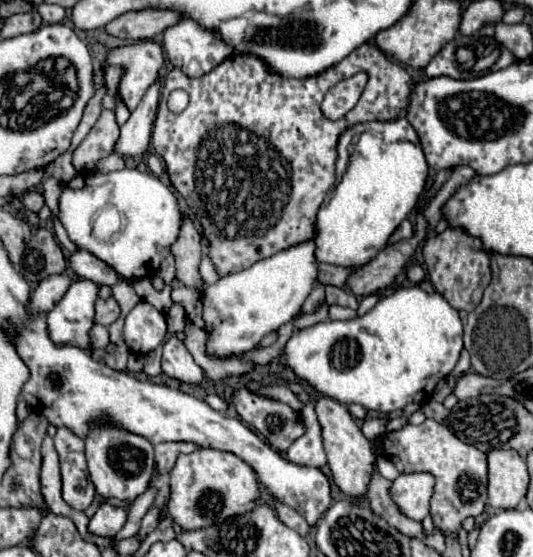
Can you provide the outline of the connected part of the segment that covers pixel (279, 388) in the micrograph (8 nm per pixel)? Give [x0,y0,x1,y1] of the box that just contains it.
[259,385,303,411]

